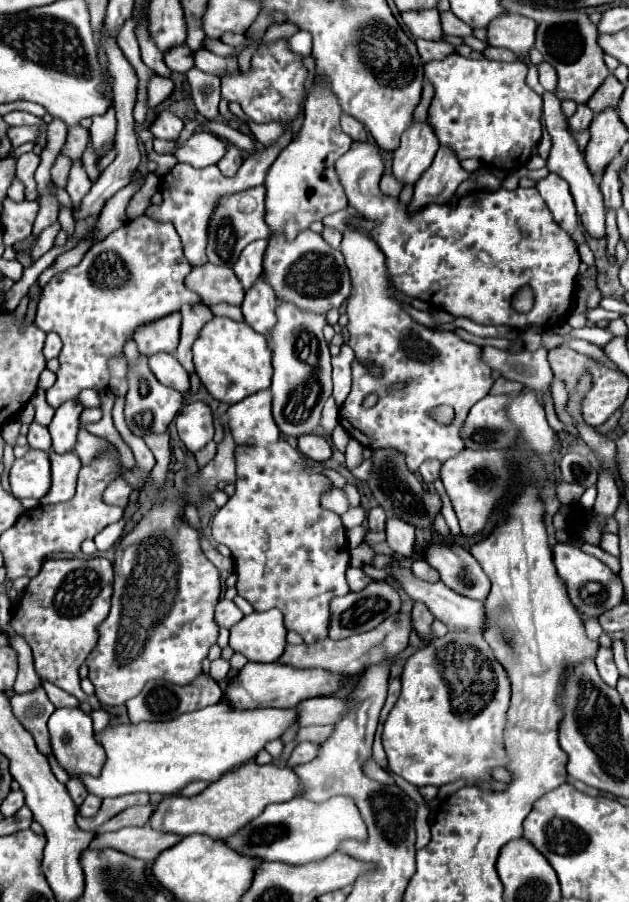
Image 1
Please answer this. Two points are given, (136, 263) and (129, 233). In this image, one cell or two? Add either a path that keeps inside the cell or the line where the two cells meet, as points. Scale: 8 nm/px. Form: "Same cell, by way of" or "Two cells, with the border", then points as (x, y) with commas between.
Same cell, by way of (134, 248)

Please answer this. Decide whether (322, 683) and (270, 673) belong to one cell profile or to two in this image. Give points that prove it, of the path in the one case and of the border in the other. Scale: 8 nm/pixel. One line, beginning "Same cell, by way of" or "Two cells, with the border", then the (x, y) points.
Same cell, by way of (296, 681)

